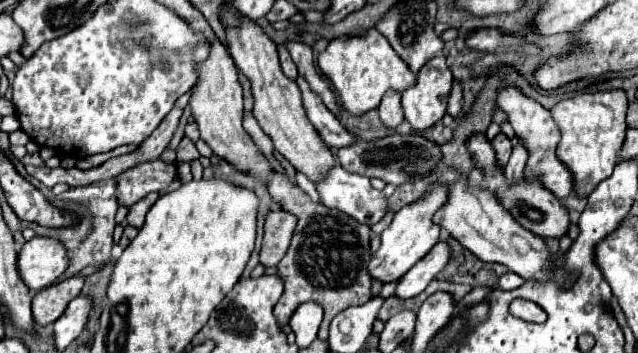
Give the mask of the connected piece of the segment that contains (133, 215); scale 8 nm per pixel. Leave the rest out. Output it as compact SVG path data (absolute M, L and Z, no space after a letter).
M148 193L144 199L140 199L138 203L134 203L134 205L130 207L130 211L128 211L128 217L126 217L128 225L140 229L142 223L144 223L144 217L146 217L146 213L148 213L148 209L154 205L154 201L156 201L158 197L160 197L158 193Z

